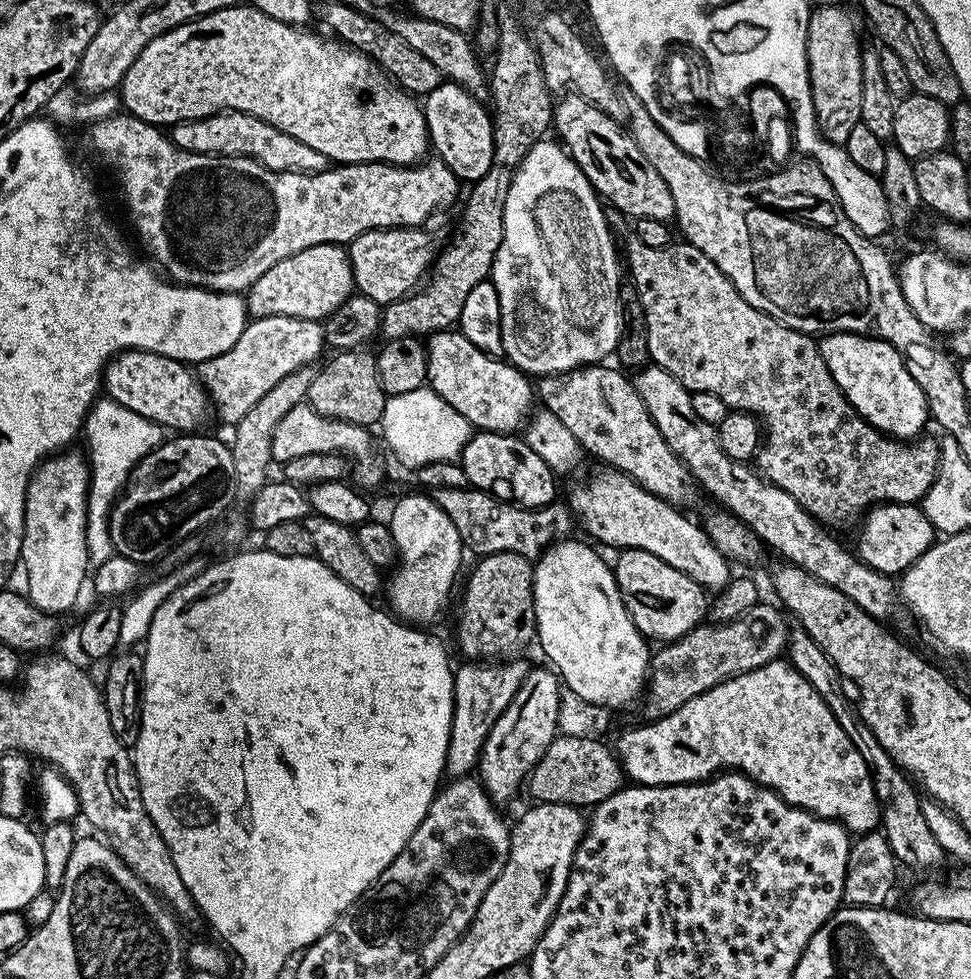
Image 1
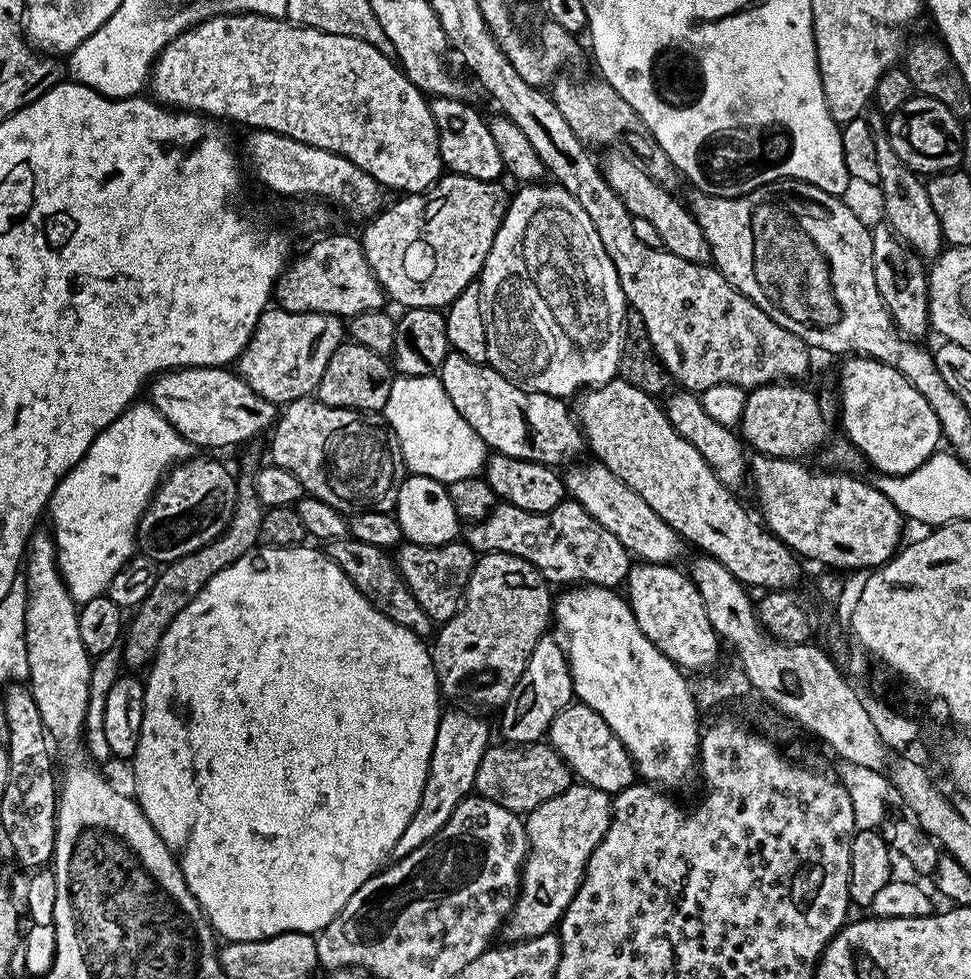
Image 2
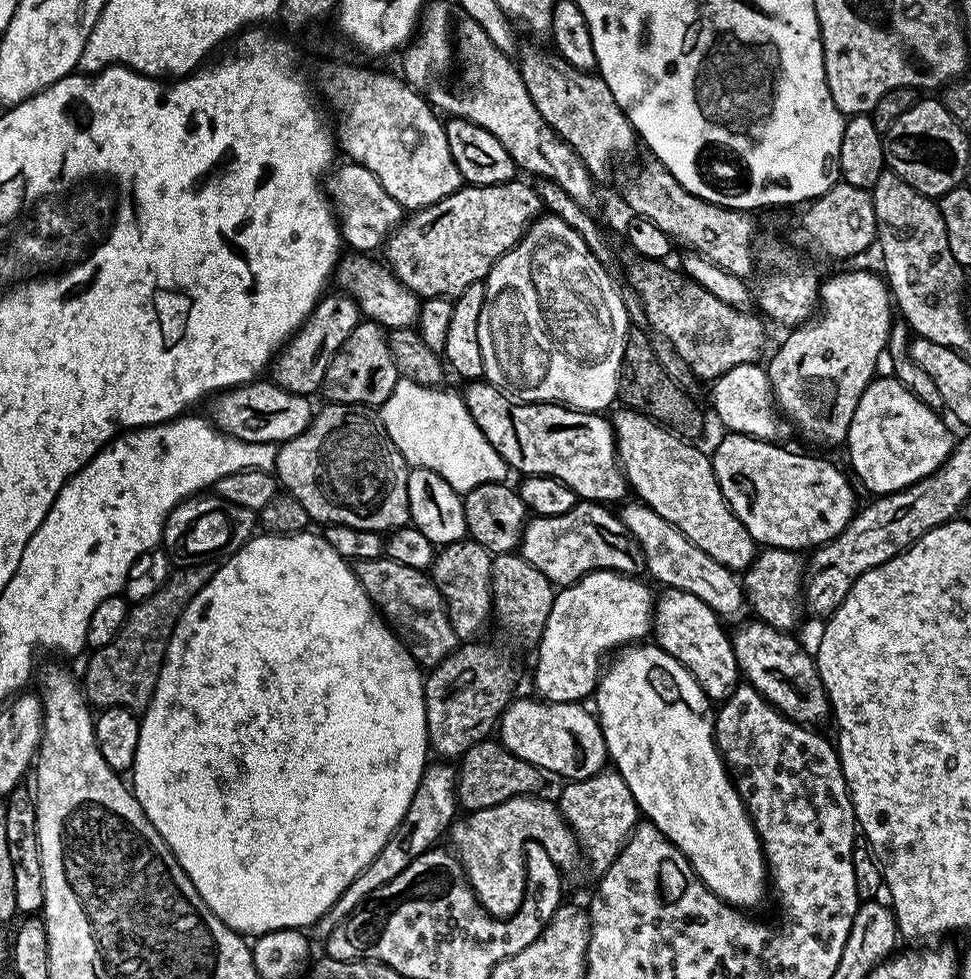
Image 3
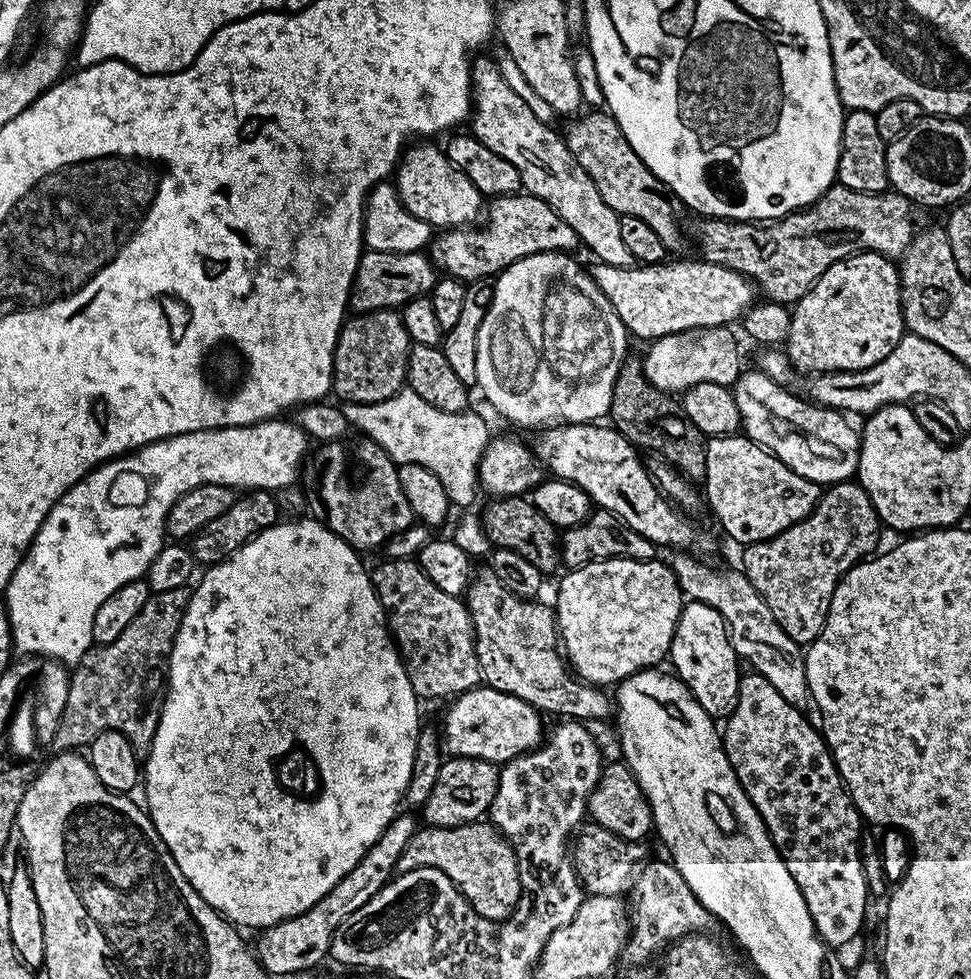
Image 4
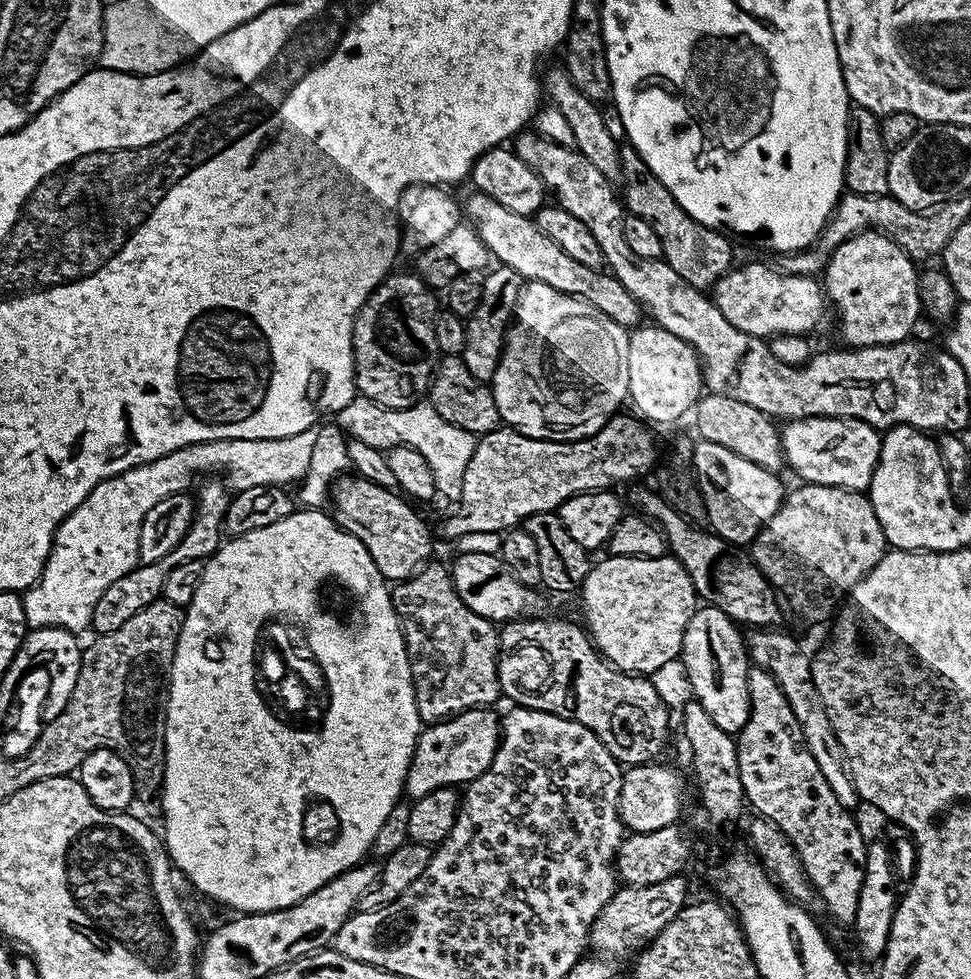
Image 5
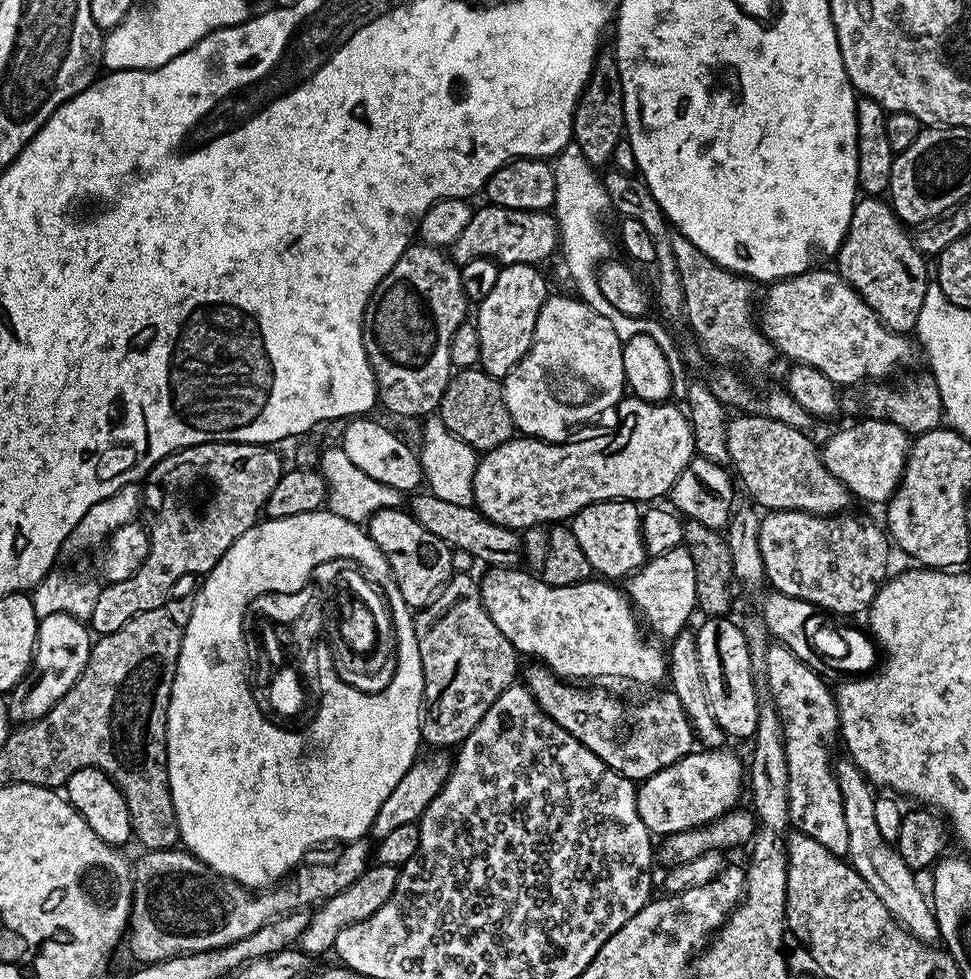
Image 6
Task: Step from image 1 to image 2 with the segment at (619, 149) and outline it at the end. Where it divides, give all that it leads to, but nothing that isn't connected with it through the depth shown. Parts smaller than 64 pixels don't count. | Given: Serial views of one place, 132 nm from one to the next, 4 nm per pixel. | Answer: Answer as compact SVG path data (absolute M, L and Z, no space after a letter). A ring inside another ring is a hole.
M612 150L608 154L609 156L602 160L604 177L608 185L618 194L618 198L622 198L629 214L632 217L646 218L646 222L654 225L654 230L662 234L664 251L678 254L678 258L686 258L686 262L708 264L712 259L712 251L706 242L706 234L702 234L702 226L698 226L685 201L683 204L682 201L675 200L672 197L673 193L658 182L654 182L654 178L650 178L631 155L620 150Z

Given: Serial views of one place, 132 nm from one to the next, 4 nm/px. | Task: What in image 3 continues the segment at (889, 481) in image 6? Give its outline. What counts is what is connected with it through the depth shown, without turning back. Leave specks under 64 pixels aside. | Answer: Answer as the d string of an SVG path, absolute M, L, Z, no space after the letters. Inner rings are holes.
M759 363L734 366L726 374L711 381L712 408L720 419L720 424L728 432L737 432L743 436L753 436L756 440L775 441L780 432L781 417L772 399L772 387L767 371Z

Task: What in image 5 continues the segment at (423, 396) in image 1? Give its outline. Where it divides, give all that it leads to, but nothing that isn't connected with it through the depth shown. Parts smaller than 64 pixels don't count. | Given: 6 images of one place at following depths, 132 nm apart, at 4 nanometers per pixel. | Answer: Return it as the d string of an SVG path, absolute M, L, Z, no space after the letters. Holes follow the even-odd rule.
M357 395L349 404L342 406L342 410L335 412L334 423L341 429L345 437L358 442L366 442L366 446L387 450L397 448L401 444L418 450L418 454L422 454L422 458L426 458L426 463L429 464L430 470L434 474L437 493L441 497L449 496L452 502L459 501L462 494L462 478L466 475L466 465L470 462L470 454L474 454L476 449L477 437L473 436L471 432L461 432L458 426L446 422L446 418L442 418L442 414L438 414L438 410L434 410L431 403L421 402L409 408L383 408L382 405L375 404L365 396Z

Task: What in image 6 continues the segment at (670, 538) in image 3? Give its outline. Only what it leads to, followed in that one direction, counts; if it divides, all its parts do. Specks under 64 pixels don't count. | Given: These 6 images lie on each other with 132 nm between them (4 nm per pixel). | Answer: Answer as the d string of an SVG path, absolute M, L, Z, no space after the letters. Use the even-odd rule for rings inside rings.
M837 759L834 764L838 790L842 794L842 814L846 814L846 838L848 839L847 859L852 869L862 874L864 881L882 898L886 910L908 931L921 942L936 942L940 940L940 931L936 925L936 914L929 897L920 893L916 885L917 873L903 861L896 848L882 833L878 831L878 822L874 815L874 802L877 793L863 770L851 759Z

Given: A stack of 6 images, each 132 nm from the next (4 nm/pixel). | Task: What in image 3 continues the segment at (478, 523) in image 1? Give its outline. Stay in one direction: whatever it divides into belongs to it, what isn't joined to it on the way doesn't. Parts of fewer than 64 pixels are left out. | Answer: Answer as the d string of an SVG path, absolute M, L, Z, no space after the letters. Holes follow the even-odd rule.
M577 502L566 514L533 515L524 525L518 554L534 570L542 570L553 586L573 584L591 572L643 573L642 546L626 530L619 515L608 508L600 502Z

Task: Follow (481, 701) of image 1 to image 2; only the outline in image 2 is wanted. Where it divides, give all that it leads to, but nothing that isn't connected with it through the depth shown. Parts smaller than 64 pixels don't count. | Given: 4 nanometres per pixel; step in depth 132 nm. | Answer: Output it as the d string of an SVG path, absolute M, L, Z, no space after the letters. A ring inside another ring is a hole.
M460 706L441 711L438 722L438 734L434 734L434 750L430 754L430 766L426 774L426 786L422 786L422 798L418 802L418 810L414 818L402 830L402 838L394 842L391 859L402 860L423 843L430 842L442 830L442 826L450 819L450 814L463 799L466 799L476 787L478 762L482 762L482 754L490 747L488 740L488 724L479 720L471 711Z

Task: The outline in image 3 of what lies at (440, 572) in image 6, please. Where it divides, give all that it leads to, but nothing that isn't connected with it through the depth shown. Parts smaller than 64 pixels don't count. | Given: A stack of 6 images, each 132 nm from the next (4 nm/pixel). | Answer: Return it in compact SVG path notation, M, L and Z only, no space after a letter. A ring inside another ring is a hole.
M328 402L323 406L325 408L321 412L319 409L313 415L310 426L306 426L306 430L302 430L302 434L298 434L298 438L290 438L285 444L277 447L274 475L282 485L283 491L289 492L294 498L298 498L298 502L302 502L302 506L306 506L306 514L309 521L316 523L317 520L320 526L341 524L342 526L357 528L358 530L374 530L375 532L383 532L385 534L404 527L410 520L408 515L408 473L410 465L402 458L398 446L394 446L394 442L390 442L390 434L386 434L386 426L381 422L379 415L367 407L354 404L334 404Z

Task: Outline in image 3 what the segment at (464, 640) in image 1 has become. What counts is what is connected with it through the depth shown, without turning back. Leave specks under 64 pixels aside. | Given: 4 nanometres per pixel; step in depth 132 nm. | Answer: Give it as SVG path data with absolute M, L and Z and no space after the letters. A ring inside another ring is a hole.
M500 554L492 561L492 611L494 620L501 624L512 636L525 636L532 642L539 641L542 630L546 626L546 618L550 618L550 606L556 600L557 589L542 574L542 570L534 570L530 562L526 562L519 554ZM461 643L424 678L428 747L444 762L455 761L470 746L489 739L517 695L516 668L507 650L480 643Z

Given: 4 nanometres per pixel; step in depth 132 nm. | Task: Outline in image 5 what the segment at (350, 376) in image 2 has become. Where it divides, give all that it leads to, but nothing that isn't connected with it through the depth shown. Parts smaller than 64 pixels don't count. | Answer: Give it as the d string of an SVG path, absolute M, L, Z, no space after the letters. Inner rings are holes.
M393 271L381 280L352 323L356 390L383 408L409 408L425 399L440 351L434 338L437 293L411 271Z

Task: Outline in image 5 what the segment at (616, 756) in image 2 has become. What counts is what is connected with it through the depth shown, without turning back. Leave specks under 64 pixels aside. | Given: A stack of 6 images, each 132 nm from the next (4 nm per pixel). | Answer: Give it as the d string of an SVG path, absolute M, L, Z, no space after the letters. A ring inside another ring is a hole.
M491 707L471 708L462 714L450 717L448 720L439 720L437 724L429 724L421 731L416 740L416 749L412 755L408 773L404 779L404 792L409 801L417 800L426 794L430 794L430 790L467 786L488 769L494 754L500 748L502 735L501 717L499 715L495 716L492 711Z

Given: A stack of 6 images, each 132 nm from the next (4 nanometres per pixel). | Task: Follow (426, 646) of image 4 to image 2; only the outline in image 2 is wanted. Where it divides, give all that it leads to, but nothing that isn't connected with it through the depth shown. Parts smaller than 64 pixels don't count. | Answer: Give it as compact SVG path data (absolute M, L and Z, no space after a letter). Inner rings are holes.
M345 538L327 541L326 555L379 612L386 614L386 618L390 618L398 626L406 626L406 630L410 630L415 636L428 638L433 635L433 620L428 617L426 610L422 610L422 606L418 606L418 598L410 594L410 586L406 586L402 574L396 568L395 559L385 549L370 546L370 542Z

